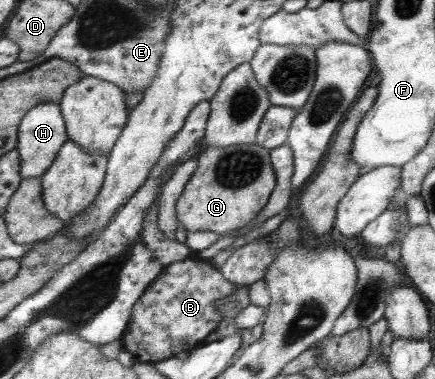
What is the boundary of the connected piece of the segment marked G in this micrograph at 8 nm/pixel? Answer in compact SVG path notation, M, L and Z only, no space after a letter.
M256 143L202 146L196 157L198 169L194 171L177 206L181 226L188 231L212 231L224 237L252 223L268 204L276 186L276 175L270 165L270 150Z

